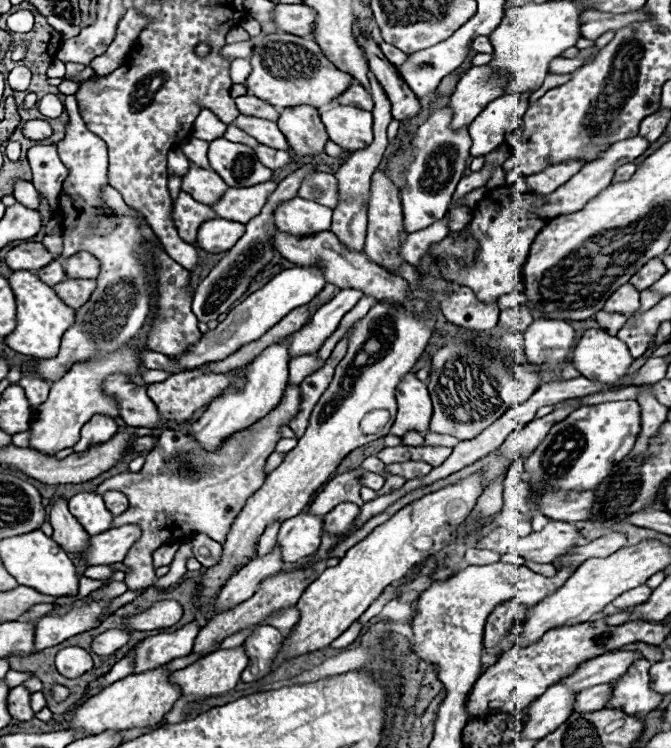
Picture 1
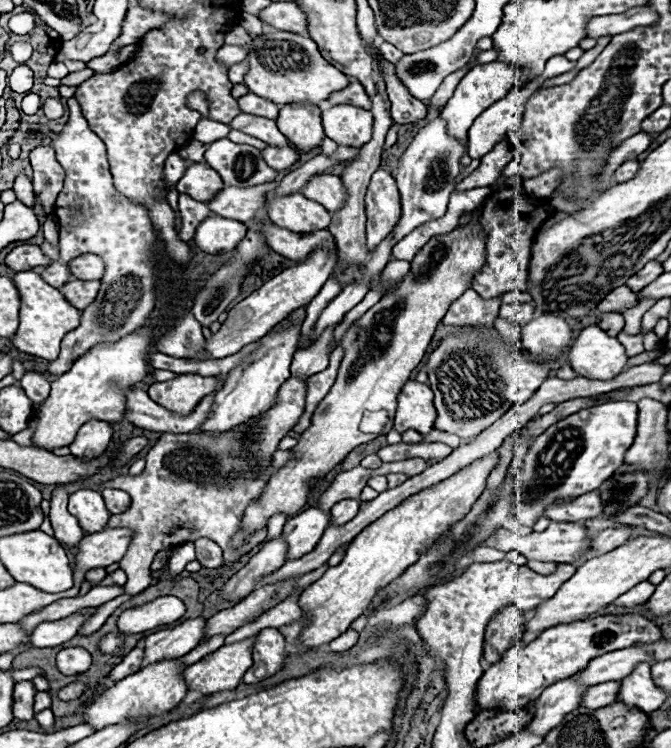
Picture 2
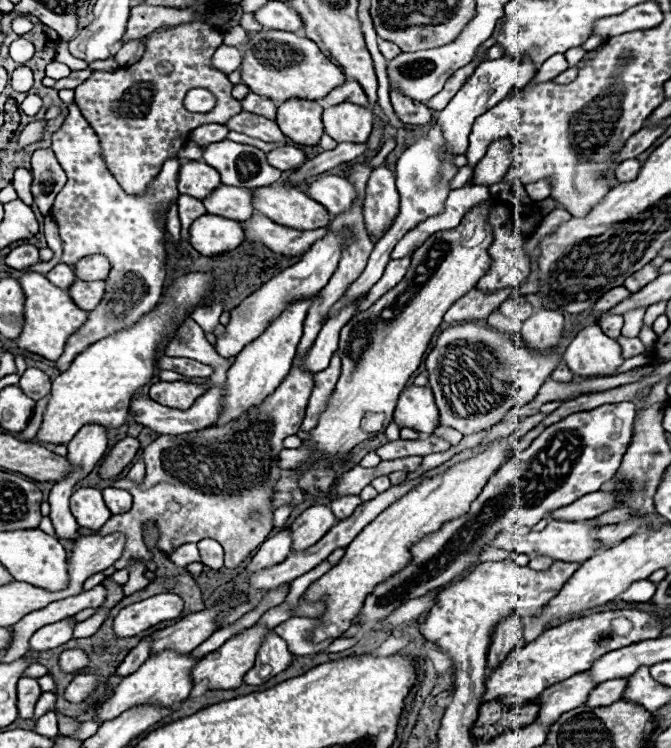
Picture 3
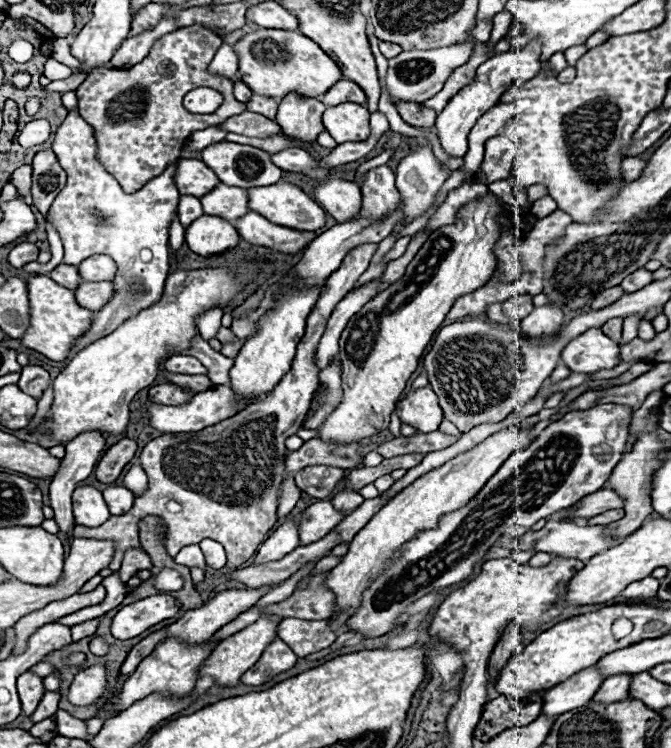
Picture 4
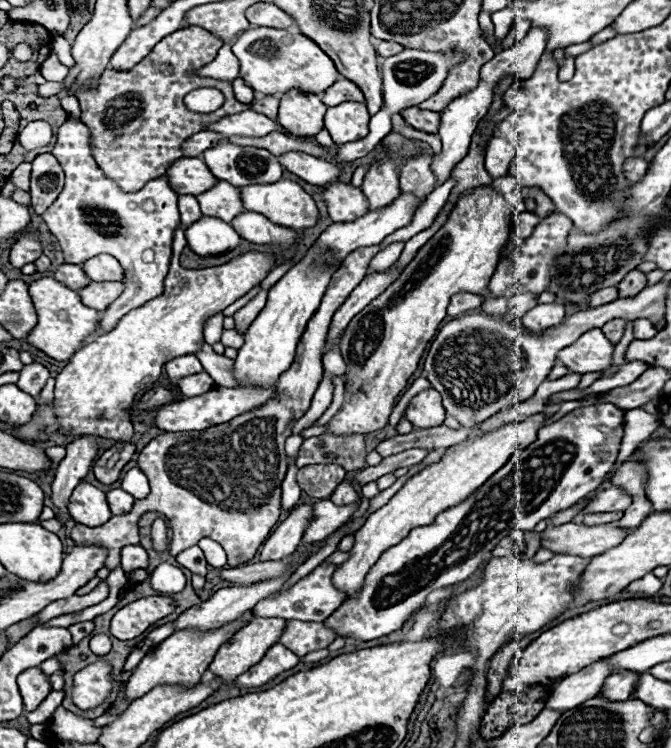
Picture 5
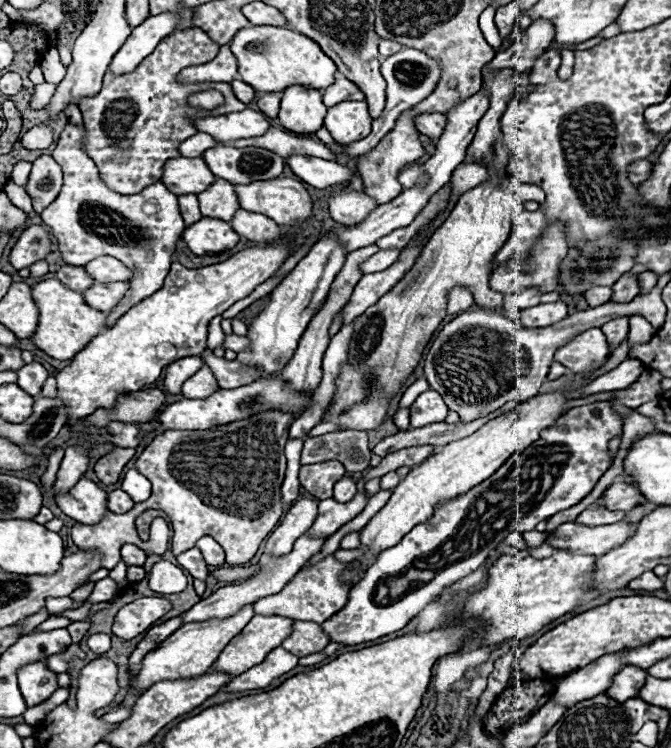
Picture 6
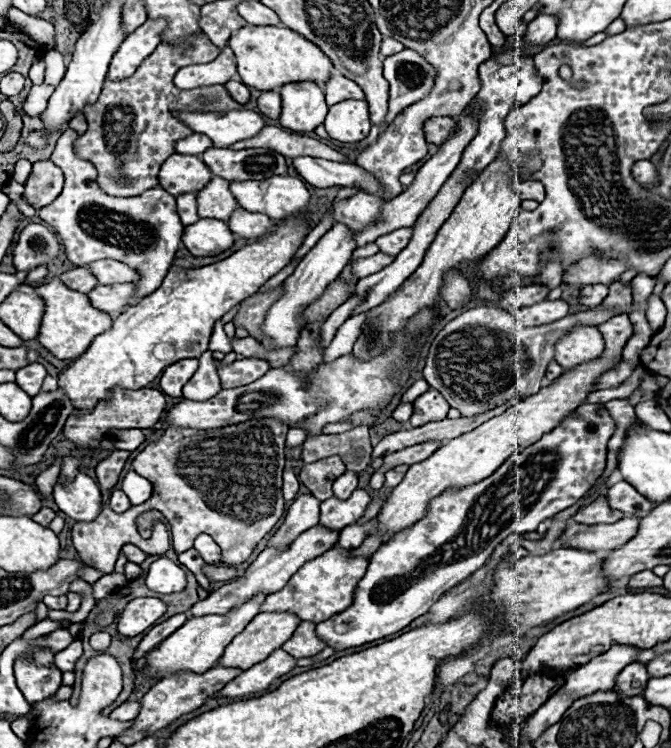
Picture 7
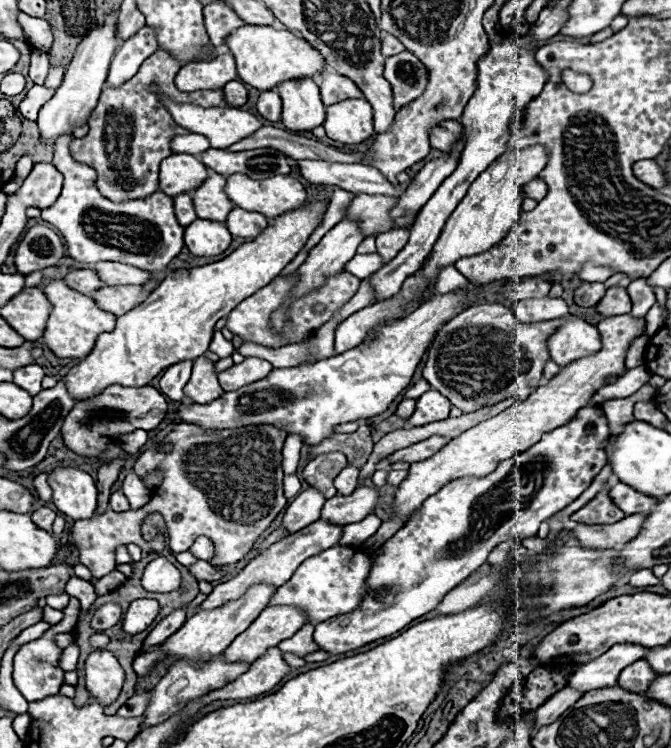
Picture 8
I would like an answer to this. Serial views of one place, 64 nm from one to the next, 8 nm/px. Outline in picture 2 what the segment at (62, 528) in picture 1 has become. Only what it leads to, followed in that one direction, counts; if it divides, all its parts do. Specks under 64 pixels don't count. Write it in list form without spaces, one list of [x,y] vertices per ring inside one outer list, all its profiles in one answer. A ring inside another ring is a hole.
[[[56,488],[52,492],[48,518],[54,528],[54,538],[60,540],[62,544],[76,546],[86,536],[86,532],[84,532],[84,528],[80,528],[78,520],[68,512],[68,496],[70,494],[64,488]]]

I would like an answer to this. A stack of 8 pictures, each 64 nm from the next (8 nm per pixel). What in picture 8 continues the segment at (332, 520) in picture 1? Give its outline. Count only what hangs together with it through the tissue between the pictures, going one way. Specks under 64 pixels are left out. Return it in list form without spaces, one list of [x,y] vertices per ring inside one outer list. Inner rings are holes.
[[[346,466],[334,480],[334,486],[336,486],[336,494],[340,496],[348,496],[348,492],[354,492],[356,486],[358,486],[358,468],[354,466]]]

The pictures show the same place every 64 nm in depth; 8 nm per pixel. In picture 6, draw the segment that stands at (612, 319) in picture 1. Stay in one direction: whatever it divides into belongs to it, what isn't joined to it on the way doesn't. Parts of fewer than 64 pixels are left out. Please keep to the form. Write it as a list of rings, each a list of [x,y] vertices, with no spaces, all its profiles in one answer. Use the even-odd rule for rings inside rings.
[[[616,318],[616,320],[610,320],[602,326],[602,332],[606,334],[608,338],[608,344],[610,344],[610,350],[618,348],[620,342],[628,336],[628,318]]]

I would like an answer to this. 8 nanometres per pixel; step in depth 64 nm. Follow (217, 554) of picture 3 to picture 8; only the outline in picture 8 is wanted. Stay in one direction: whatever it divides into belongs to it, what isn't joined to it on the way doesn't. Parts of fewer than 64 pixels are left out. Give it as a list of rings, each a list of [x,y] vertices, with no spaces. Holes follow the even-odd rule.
[[[198,536],[190,550],[192,550],[192,554],[196,554],[196,558],[200,558],[200,560],[212,560],[212,556],[214,556],[214,544],[212,544],[212,540],[206,538],[206,536]]]

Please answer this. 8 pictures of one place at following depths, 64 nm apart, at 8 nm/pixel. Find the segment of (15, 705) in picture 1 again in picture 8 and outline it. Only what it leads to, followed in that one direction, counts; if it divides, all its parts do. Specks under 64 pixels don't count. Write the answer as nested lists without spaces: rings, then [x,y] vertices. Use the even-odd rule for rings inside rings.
[[[70,596],[68,606],[64,608],[64,618],[58,624],[54,624],[50,630],[46,630],[40,638],[36,638],[36,640],[20,646],[20,650],[16,652],[12,678],[14,678],[16,688],[20,690],[20,694],[28,702],[38,702],[38,700],[44,700],[48,696],[54,696],[54,694],[58,694],[60,686],[64,684],[64,672],[58,668],[58,660],[60,660],[62,650],[54,644],[54,636],[60,634],[60,632],[72,632],[72,628],[78,622],[78,612],[80,612],[80,602],[78,602],[78,598]]]

